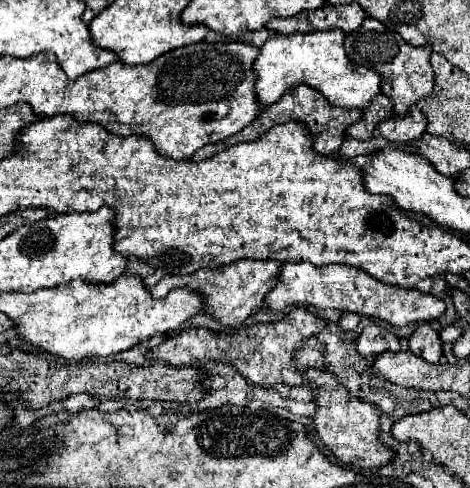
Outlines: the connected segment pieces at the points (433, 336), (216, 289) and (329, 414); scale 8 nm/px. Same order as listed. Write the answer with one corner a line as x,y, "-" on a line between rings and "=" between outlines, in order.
421,324
411,334
409,348
411,348
411,352
415,352
417,356
421,356
423,360
427,360
431,364
437,364
439,358
443,356
443,342
429,324
=
237,260
233,264
225,264
213,270
197,270
189,276
169,276
171,286
189,286
193,290
199,290
205,296
205,308
211,310
211,314
223,324
223,326
241,326
251,314
255,314
267,296
269,290
277,284
277,278
281,274
283,262
277,260
=
309,368
307,378
317,388
317,414
313,416
317,434
339,462
355,468
381,468
395,460
395,450
385,446
379,438
383,414
379,406
373,406
373,402
361,402
361,398
353,398
349,390
345,390
345,386
341,386
327,370
321,372
317,368

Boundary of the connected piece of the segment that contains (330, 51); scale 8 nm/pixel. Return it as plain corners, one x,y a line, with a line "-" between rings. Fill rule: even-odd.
343,30
275,34
261,46
255,60
255,72
259,78
255,86
257,98
265,106
277,102
287,90
293,90
293,86
299,84
317,88
331,104
341,108
365,110
365,106
369,106
369,102
381,94
381,74
349,62

